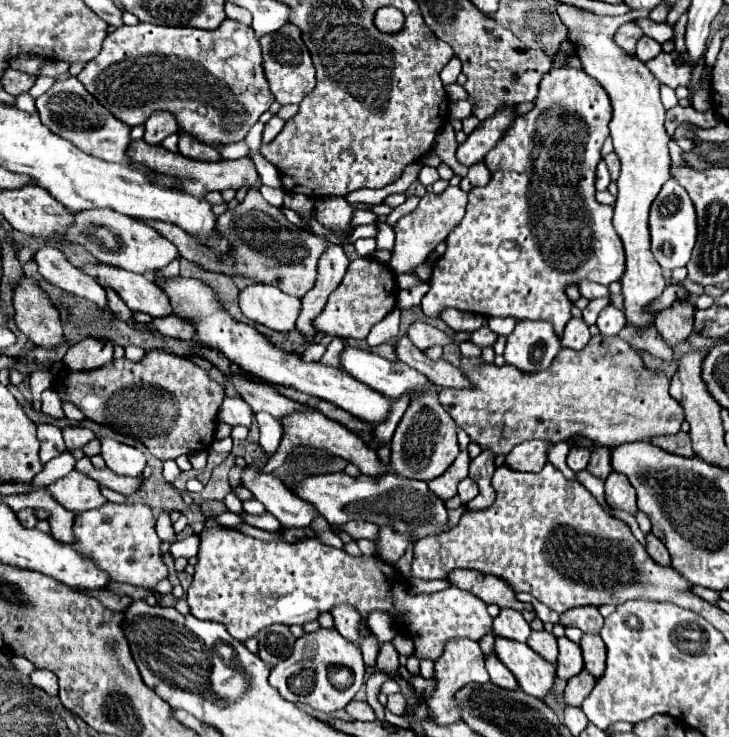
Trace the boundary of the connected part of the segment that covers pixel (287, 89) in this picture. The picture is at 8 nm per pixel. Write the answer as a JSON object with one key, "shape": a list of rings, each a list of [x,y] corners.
{"shape":[[[285,24],[277,32],[271,32],[271,36],[259,38],[259,44],[263,54],[265,78],[275,100],[279,104],[299,104],[305,98],[305,94],[309,94],[315,86],[315,68],[309,50],[301,38],[301,30],[295,24]]]}

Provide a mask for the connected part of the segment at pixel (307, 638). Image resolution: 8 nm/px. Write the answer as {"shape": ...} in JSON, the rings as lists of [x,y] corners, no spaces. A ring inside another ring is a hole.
{"shape":[[[321,628],[317,632],[305,633],[298,638],[292,654],[287,659],[279,661],[271,670],[268,680],[271,686],[289,702],[309,704],[309,706],[313,706],[315,710],[321,710],[321,712],[335,712],[339,708],[345,708],[353,700],[359,686],[363,684],[363,676],[365,676],[365,664],[363,664],[363,656],[361,656],[359,646],[345,640],[337,630],[323,630]],[[329,666],[345,666],[353,672],[351,678],[345,678],[345,688],[343,690],[335,688],[331,684]],[[291,678],[295,680],[293,682],[295,688],[289,686]],[[307,678],[309,678],[309,686],[307,686]],[[307,690],[309,690],[309,694],[299,696],[299,692],[305,694]]]}

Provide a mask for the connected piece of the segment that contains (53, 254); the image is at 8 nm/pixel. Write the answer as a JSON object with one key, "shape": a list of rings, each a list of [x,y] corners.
{"shape":[[[45,246],[35,254],[35,262],[39,266],[39,274],[59,286],[65,292],[83,296],[87,300],[97,302],[101,308],[107,308],[107,298],[105,298],[105,290],[87,274],[83,274],[79,268],[75,268],[63,254],[63,250],[53,248],[53,246]]]}

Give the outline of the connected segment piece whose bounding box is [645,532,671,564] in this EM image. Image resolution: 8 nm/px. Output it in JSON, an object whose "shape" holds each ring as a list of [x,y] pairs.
{"shape":[[[653,532],[645,534],[645,540],[647,540],[647,554],[659,562],[659,564],[669,564],[669,552],[665,548],[665,544],[661,544],[661,540],[657,536],[653,536]]]}

